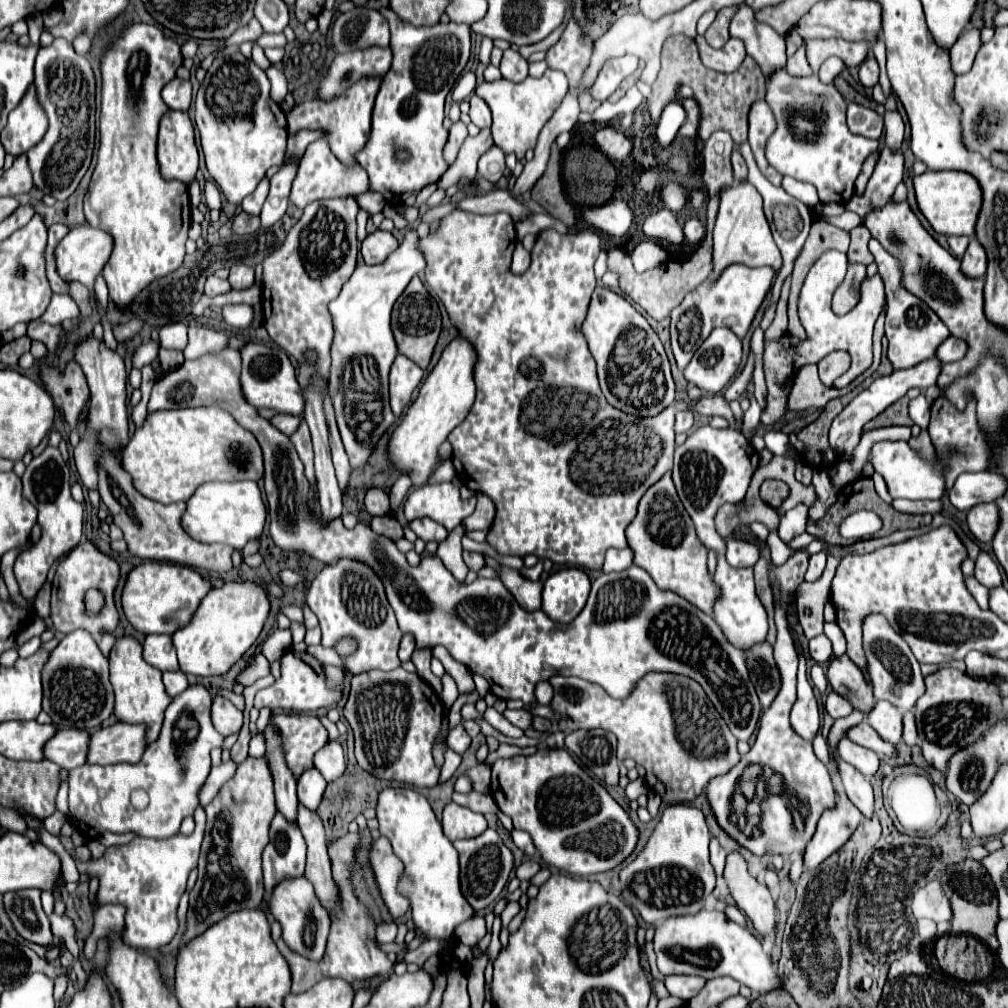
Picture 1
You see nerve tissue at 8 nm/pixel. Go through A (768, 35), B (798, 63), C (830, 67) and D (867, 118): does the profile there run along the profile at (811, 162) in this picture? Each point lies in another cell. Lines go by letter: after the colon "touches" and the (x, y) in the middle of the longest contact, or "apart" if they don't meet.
A: touches (774, 72)
B: touches (797, 76)
C: touches (821, 80)
D: touches (851, 130)

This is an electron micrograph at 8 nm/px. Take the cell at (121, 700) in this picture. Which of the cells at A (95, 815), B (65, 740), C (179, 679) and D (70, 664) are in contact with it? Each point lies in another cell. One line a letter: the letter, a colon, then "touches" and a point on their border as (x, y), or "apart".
A: touches (162, 723)
B: apart
C: touches (164, 686)
D: touches (111, 685)

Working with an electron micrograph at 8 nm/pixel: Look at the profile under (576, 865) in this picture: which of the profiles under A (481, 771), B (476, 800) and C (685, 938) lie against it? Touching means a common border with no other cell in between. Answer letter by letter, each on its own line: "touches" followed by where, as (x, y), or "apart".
A: touches (490, 780)
B: touches (494, 800)
C: apart

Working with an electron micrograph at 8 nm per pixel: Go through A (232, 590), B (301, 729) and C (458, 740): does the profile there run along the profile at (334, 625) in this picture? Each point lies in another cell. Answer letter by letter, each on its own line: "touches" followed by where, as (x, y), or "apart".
A: apart
B: apart
C: apart

